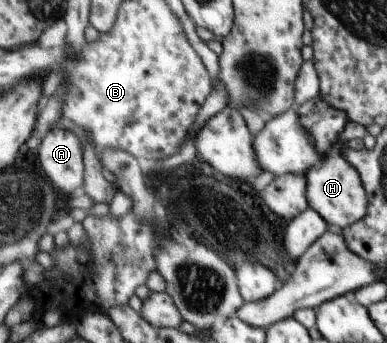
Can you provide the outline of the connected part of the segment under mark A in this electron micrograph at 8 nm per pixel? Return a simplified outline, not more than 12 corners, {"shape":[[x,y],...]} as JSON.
{"shape":[[53,129],[39,146],[41,168],[59,192],[85,182],[83,142]]}

